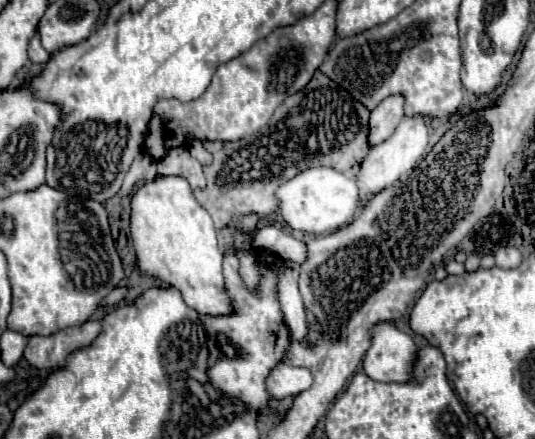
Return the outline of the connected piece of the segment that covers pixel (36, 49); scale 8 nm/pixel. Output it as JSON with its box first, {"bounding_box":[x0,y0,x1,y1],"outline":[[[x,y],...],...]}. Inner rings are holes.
{"bounding_box":[28,35,48,65],"outline":[[[34,35],[30,39],[30,47],[28,47],[28,55],[30,55],[30,61],[34,65],[44,65],[48,61],[48,51],[40,45],[40,37]]]}

